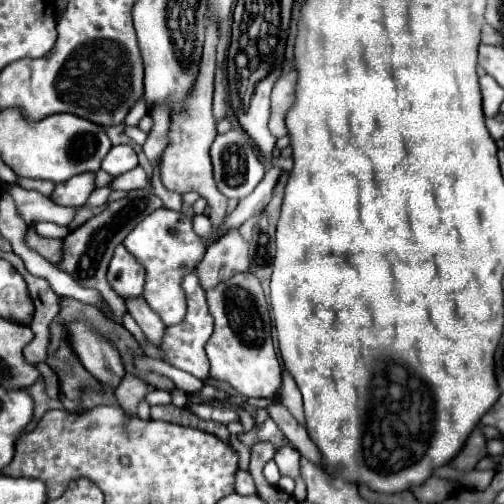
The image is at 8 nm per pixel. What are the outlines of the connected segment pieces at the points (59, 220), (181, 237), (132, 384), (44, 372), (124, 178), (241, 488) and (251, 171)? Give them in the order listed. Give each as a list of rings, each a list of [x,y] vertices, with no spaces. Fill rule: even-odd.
[[[7,184],[7,192],[13,196],[27,226],[35,226],[37,222],[55,222],[61,226],[69,226],[75,218],[77,208],[57,206],[35,190],[25,190],[19,184]]]
[[[159,208],[153,214],[149,214],[145,220],[141,220],[133,232],[125,238],[125,248],[145,266],[145,290],[143,298],[147,304],[157,312],[165,326],[173,326],[185,318],[185,292],[181,288],[181,280],[185,274],[193,272],[195,264],[205,254],[205,246],[201,246],[201,240],[197,240],[197,234],[193,232],[191,220],[185,218],[181,212]]]
[[[131,372],[125,374],[125,378],[121,380],[121,384],[117,386],[117,398],[119,398],[119,406],[125,408],[125,412],[137,412],[137,404],[139,400],[143,400],[147,396],[149,390],[153,390],[155,386],[151,386],[149,382],[133,376]]]
[[[37,364],[37,370],[39,370],[41,378],[43,378],[47,396],[49,396],[49,398],[57,398],[57,396],[59,396],[59,382],[57,382],[55,372],[53,372],[47,364]]]
[[[141,166],[113,178],[113,182],[109,184],[111,190],[137,190],[137,188],[151,188],[151,182],[149,182],[149,176],[145,174],[145,170]]]
[[[237,470],[235,472],[235,492],[237,494],[255,494],[255,486],[251,480],[251,474],[247,470]]]
[[[239,126],[231,128],[227,134],[217,134],[217,138],[211,146],[211,162],[213,162],[213,174],[215,174],[219,192],[225,194],[227,198],[235,198],[235,200],[249,196],[265,174],[257,148],[253,148],[253,142],[249,140],[249,136],[245,136],[245,132]]]

